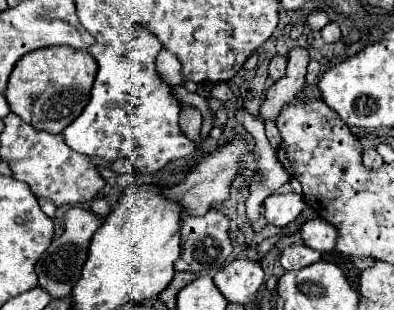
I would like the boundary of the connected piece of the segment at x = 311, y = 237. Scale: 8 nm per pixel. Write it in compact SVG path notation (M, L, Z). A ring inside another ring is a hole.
M313 219L313 221L305 221L299 229L301 239L307 247L317 249L319 253L327 253L333 251L335 247L335 239L337 239L337 229L333 229L333 225L329 225L327 221L321 219Z

